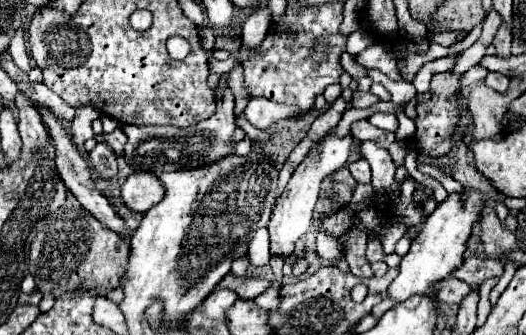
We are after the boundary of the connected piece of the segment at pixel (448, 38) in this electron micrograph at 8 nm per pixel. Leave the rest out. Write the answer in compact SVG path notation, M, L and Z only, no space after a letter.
M447 32L445 34L436 34L433 37L428 36L429 43L437 43L444 47L449 47L452 44L454 44L459 36L461 36L461 33L457 32Z

